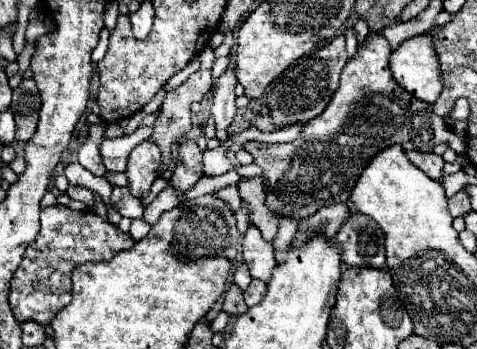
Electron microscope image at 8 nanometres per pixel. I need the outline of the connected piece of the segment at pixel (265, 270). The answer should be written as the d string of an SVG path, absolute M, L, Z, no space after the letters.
M256 225L248 227L244 233L244 241L242 241L242 257L244 263L250 267L250 275L262 281L270 281L272 277L272 269L278 265L272 245L262 239L262 233L258 231Z

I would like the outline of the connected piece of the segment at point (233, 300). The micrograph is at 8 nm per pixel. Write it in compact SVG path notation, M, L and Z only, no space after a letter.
M232 283L232 285L228 287L226 295L224 295L224 311L230 313L230 315L242 315L246 309L248 309L248 307L246 307L246 303L244 303L244 293L242 293L242 289L240 289L236 283Z

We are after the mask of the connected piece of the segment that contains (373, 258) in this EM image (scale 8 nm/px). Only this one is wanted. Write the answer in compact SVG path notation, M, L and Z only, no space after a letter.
M354 211L354 215L346 221L346 227L342 227L336 235L336 241L342 243L342 261L348 267L384 269L386 267L384 239L386 235L380 229L380 225L358 211Z

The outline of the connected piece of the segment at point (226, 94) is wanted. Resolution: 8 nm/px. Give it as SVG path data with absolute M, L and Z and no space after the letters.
M228 55L228 59L230 59L230 65L218 77L214 99L212 99L212 117L216 121L216 137L220 141L226 141L228 127L236 115L236 105L234 105L234 99L236 99L234 87L238 83L236 81L236 59L234 55Z

